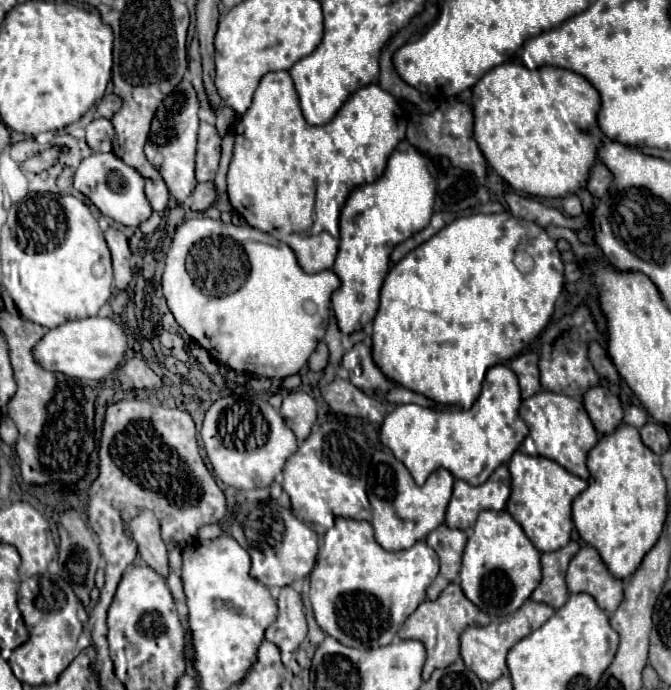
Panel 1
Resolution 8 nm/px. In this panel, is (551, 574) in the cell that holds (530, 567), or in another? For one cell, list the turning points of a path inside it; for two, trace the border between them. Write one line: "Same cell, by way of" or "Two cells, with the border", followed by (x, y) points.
Two cells, with the border (530, 600), (530, 597), (532, 596), (534, 589), (536, 589), (536, 587), (540, 584), (541, 581), (541, 554)

